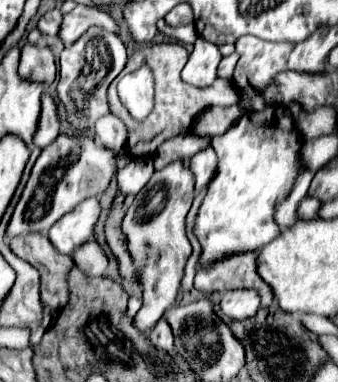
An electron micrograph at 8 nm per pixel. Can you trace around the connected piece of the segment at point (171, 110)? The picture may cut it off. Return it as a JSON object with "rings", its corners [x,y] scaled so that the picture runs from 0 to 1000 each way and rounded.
{"rings":[[[482,110],[482,115],[435,115],[429,126],[405,131],[376,173],[364,178],[358,194],[382,194],[417,173],[441,173],[453,183],[453,209],[459,209],[459,283],[453,293],[423,314],[405,319],[382,304],[382,293],[370,288],[370,277],[358,277],[358,262],[346,251],[346,209],[334,215],[334,225],[322,225],[322,272],[328,288],[346,309],[358,309],[382,340],[382,361],[376,361],[376,398],[388,398],[393,408],[441,408],[459,403],[459,393],[476,382],[482,366],[524,356],[536,346],[553,346],[571,325],[571,309],[583,309],[589,293],[627,277],[695,277],[707,262],[701,230],[660,204],[642,204],[642,215],[630,215],[630,225],[607,230],[607,236],[583,236],[577,225],[559,225],[536,209],[536,186],[559,152],[559,136],[547,120],[530,120],[524,110]]]}

